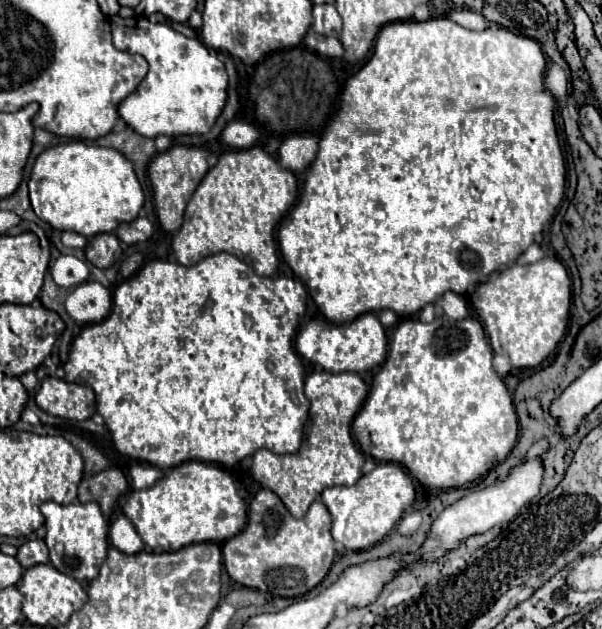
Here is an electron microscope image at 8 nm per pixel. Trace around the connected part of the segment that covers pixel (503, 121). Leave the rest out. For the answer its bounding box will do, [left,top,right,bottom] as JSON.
[277,17,565,323]

